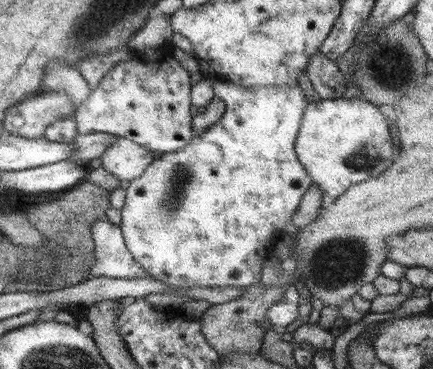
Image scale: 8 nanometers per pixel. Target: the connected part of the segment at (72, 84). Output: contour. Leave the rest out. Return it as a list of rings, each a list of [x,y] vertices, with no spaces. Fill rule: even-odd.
[[[52,61],[46,67],[41,92],[62,91],[70,95],[70,99],[75,101],[74,105],[78,108],[91,95],[92,90],[76,66]]]

